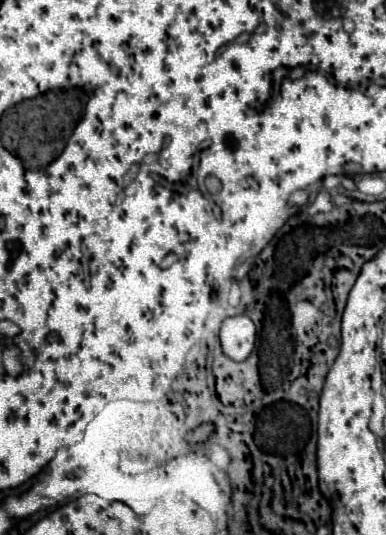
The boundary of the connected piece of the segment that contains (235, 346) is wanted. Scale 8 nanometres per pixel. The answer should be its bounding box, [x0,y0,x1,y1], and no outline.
[220,316,256,360]

